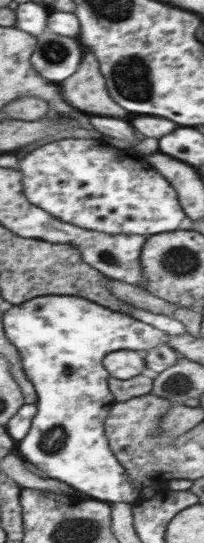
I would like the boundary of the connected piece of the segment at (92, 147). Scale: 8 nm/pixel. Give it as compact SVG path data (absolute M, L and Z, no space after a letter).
M67 138L47 143L30 151L18 161L16 168L24 174L25 194L33 204L77 227L111 235L123 233L149 237L175 231L185 219L184 209L181 209L182 205L177 201L176 188L164 175L159 175L160 172L153 169L145 156L134 154L125 147L115 147L113 143L97 143L97 138Z

